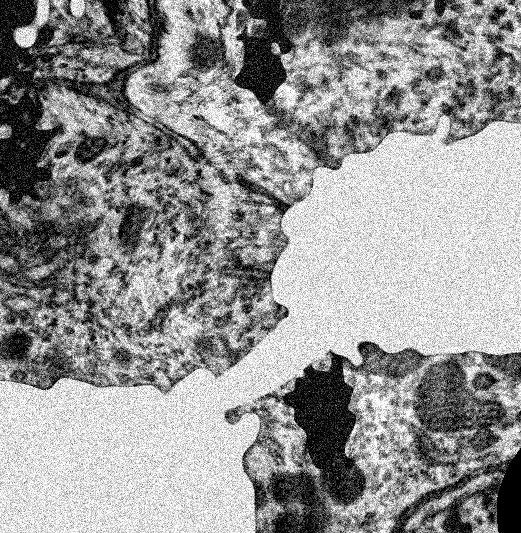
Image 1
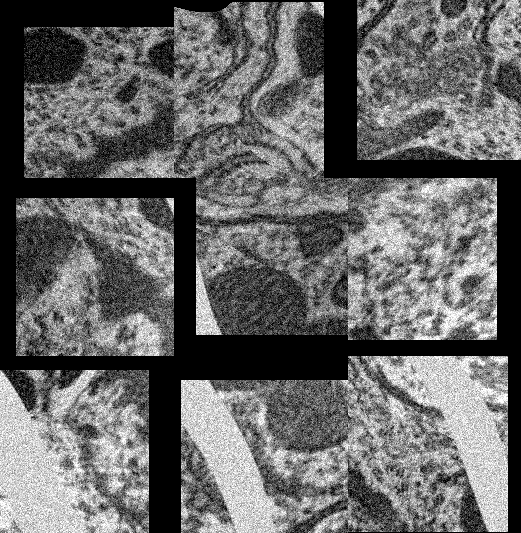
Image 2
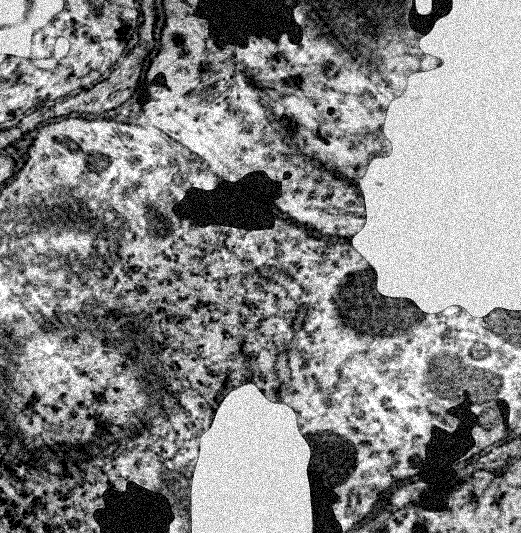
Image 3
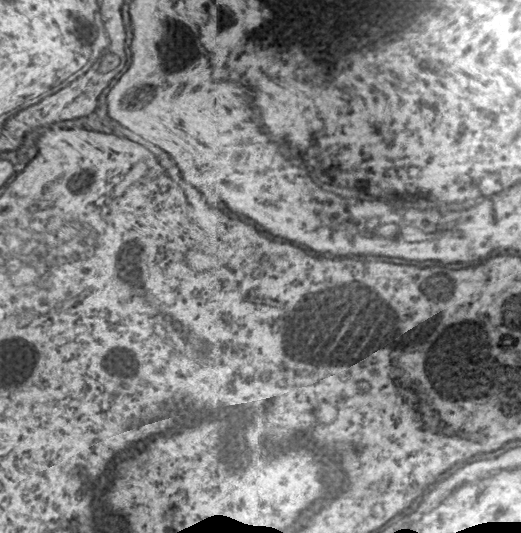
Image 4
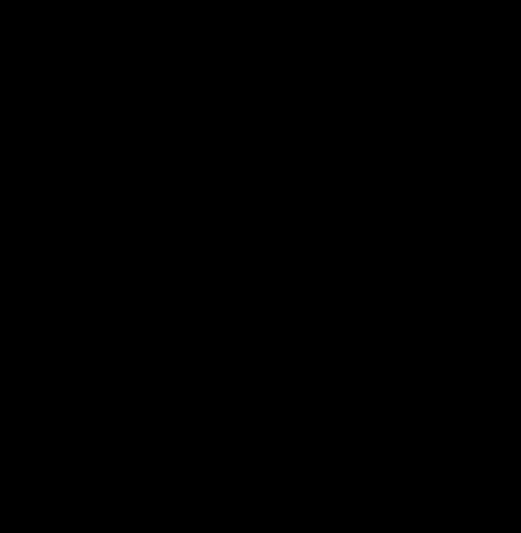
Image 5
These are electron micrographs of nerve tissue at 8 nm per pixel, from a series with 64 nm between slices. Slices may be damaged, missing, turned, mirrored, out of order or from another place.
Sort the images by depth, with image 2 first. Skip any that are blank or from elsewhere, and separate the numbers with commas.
2, 4, 1, 3

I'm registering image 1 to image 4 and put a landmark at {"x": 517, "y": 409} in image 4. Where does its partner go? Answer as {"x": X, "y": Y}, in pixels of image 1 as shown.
{"x": 488, "y": 441}

